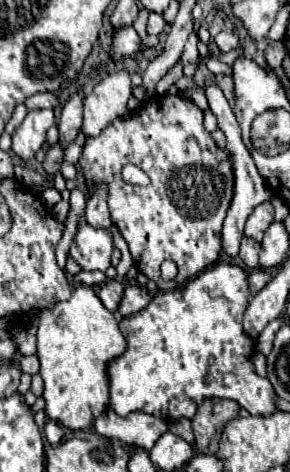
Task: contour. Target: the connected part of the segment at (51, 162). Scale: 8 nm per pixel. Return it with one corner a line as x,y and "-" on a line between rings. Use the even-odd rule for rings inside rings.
53,147
53,149
49,149
49,153
45,155
43,169
45,169
47,175
55,175
55,173
59,171
59,163
61,163
61,159
63,159
63,157
57,157
59,153
63,153
61,147

